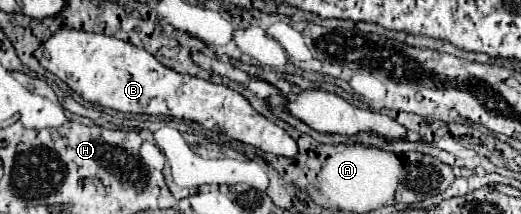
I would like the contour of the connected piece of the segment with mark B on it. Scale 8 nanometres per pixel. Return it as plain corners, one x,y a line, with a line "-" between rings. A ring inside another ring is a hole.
60,29
38,45
34,57
46,71
60,77
72,91
82,95
84,101
94,105
110,107
122,113
170,115
196,121
204,129
220,129
232,139
282,157
296,155
298,151
296,141
284,129
258,115
240,93
192,75
176,73
164,67
148,51
120,39
76,29

